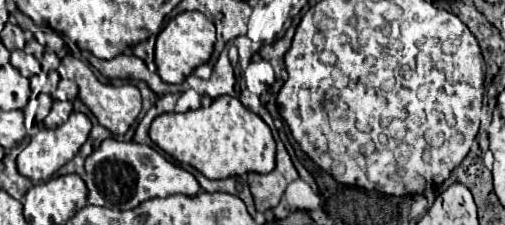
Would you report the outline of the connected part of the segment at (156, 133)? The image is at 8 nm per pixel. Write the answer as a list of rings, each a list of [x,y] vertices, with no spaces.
[[[222,95],[214,99],[208,107],[200,107],[196,111],[158,115],[150,125],[150,139],[172,159],[198,169],[208,179],[226,179],[226,177],[236,177],[252,171],[270,173],[276,165],[276,143],[270,127],[256,113],[246,109],[238,101],[238,97],[230,97],[230,95]]]

